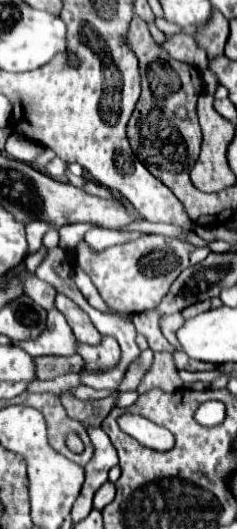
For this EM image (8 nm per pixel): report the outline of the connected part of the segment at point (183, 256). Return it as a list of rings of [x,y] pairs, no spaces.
[[[149,233],[139,241],[109,247],[101,253],[93,251],[85,243],[79,243],[79,247],[73,249],[73,265],[81,267],[89,275],[89,279],[109,307],[135,315],[157,307],[163,295],[167,295],[171,283],[179,277],[179,273],[195,263],[201,263],[209,253],[209,247],[193,247],[171,237]]]

